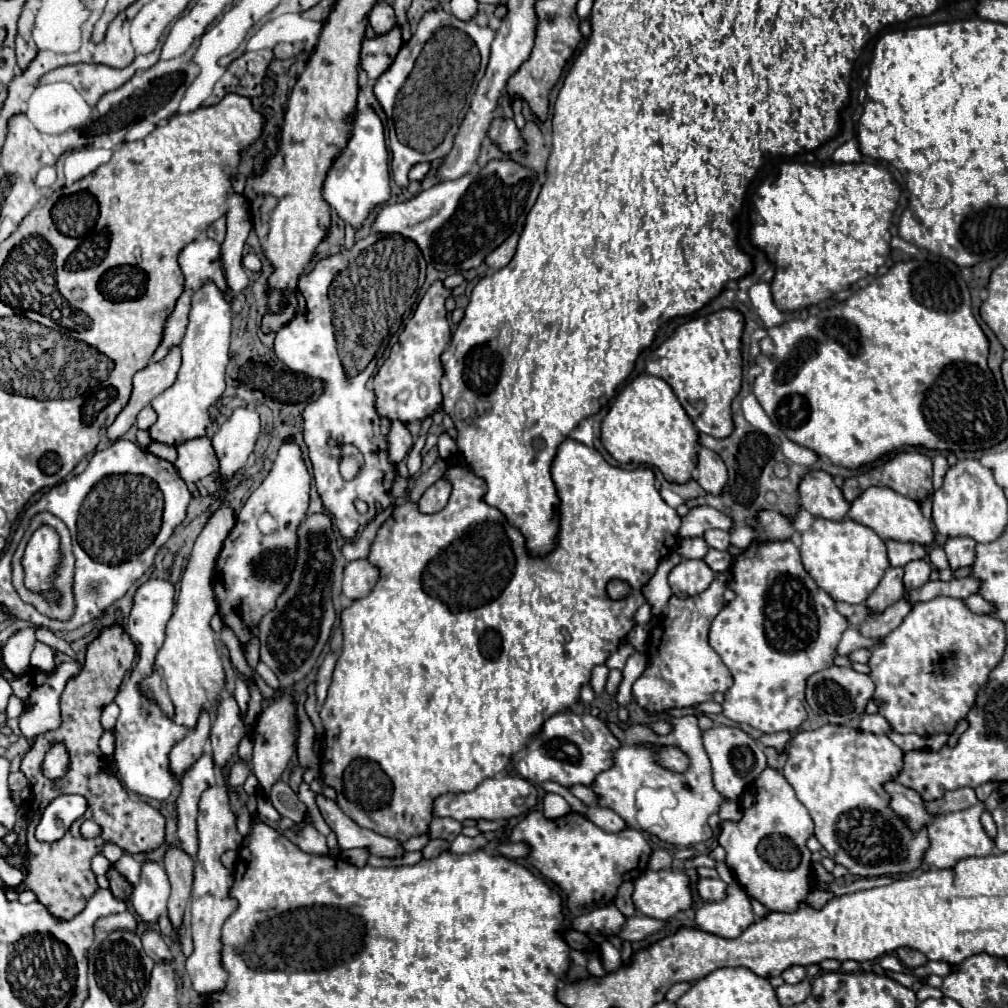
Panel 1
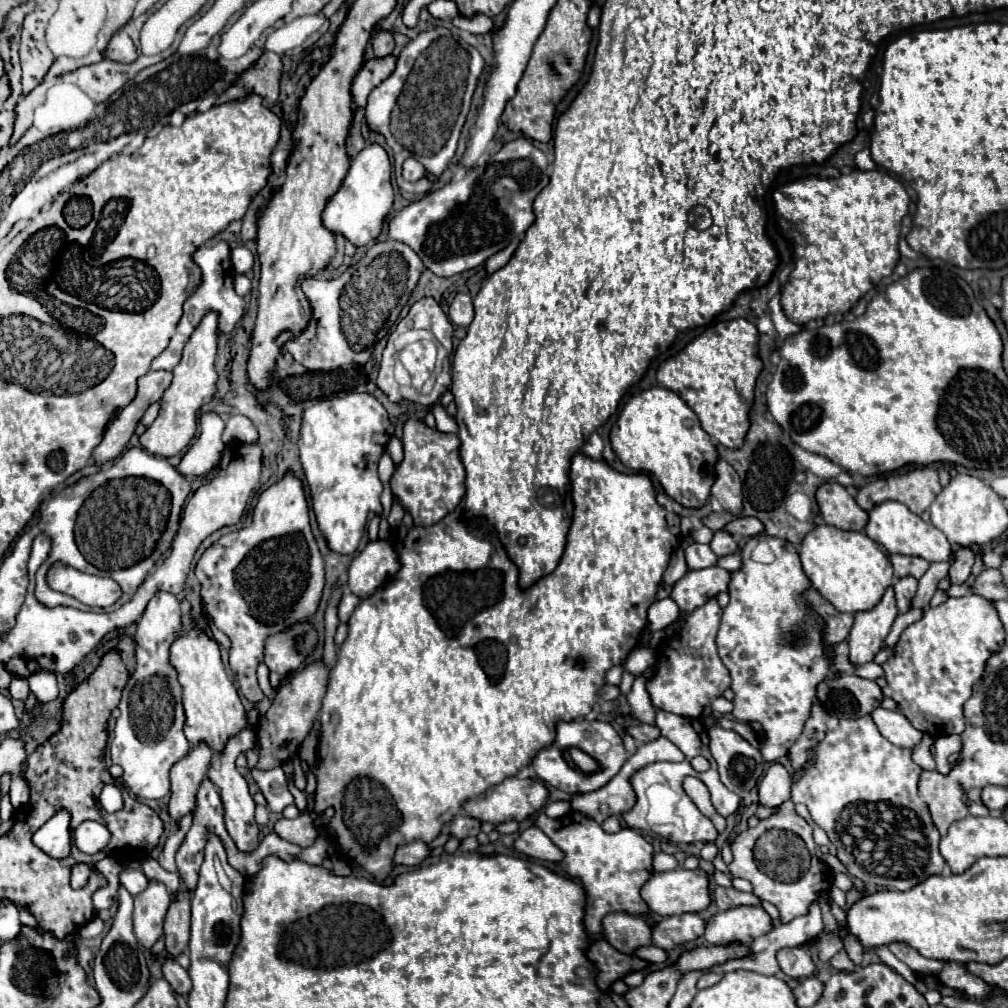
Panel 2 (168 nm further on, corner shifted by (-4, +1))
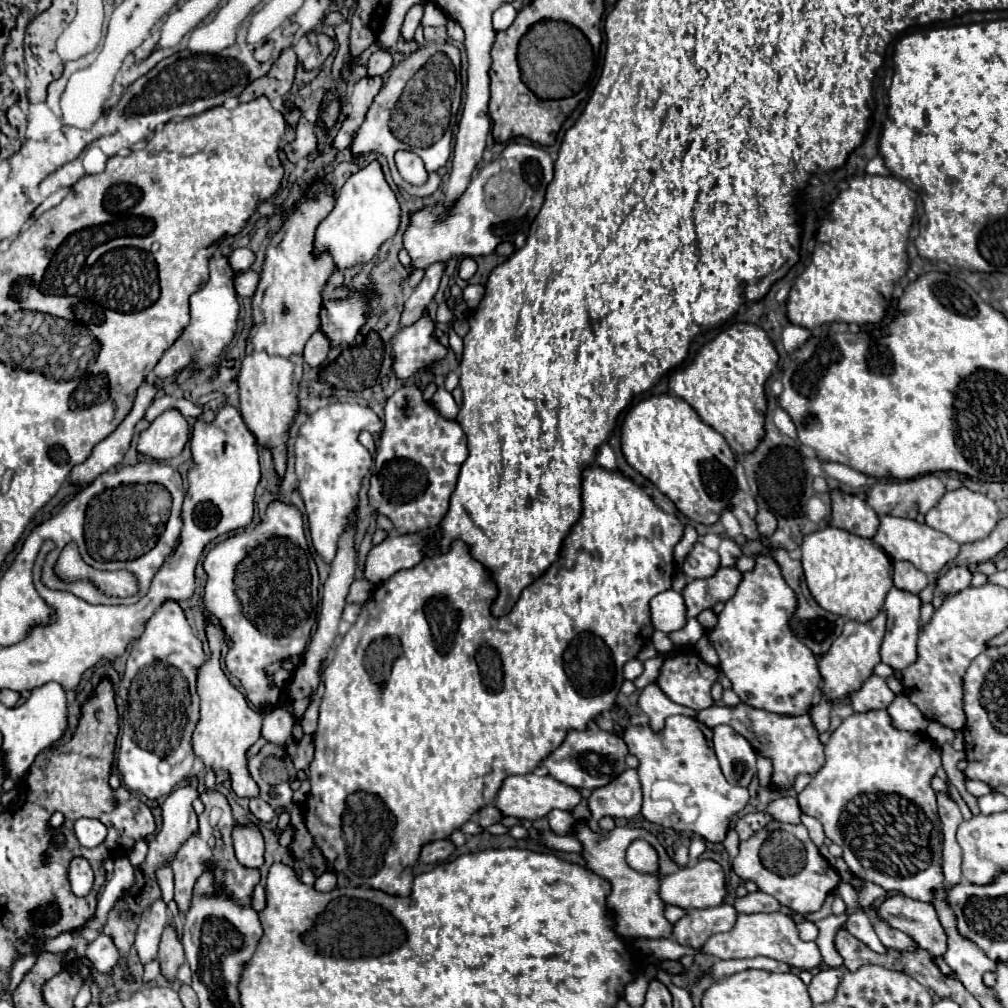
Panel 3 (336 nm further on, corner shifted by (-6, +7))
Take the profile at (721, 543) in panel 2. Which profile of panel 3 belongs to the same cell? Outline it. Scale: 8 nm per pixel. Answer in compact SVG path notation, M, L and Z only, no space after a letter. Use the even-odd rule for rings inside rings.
M723 537L721 545L719 545L719 557L721 557L723 567L733 567L735 559L741 557L741 549L731 537Z

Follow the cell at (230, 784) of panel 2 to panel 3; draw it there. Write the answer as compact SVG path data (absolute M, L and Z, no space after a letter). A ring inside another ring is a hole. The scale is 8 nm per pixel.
M237 823L233 829L235 853L241 865L261 867L263 865L263 835L255 823Z

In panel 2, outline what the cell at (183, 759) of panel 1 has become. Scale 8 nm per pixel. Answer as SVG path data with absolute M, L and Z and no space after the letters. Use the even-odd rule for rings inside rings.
M205 743L191 749L191 753L171 767L171 799L167 805L169 817L179 823L181 817L195 809L195 795L209 771L211 751Z

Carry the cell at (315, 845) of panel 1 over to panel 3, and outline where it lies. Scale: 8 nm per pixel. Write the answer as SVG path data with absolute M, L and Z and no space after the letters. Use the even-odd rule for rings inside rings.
M203 791L201 801L205 805L205 811L199 815L199 829L179 847L171 863L171 869L175 875L175 901L179 905L179 911L187 913L189 903L191 903L193 885L207 865L213 867L213 871L217 873L217 879L235 895L235 899L241 905L251 905L251 893L253 893L253 887L259 883L261 873L259 869L247 869L245 865L239 865L235 857L233 841L231 841L231 829L235 825L235 817L231 813L231 807L225 795L221 795L219 791Z

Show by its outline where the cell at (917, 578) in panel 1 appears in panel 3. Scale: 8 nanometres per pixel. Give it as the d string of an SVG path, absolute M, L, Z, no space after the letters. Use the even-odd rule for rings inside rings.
M891 589L885 601L887 633L881 645L881 661L893 669L905 669L915 663L917 633L919 633L921 599L903 589Z

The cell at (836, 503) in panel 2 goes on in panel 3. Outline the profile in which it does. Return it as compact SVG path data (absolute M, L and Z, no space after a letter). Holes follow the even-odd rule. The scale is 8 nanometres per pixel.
M841 489L831 491L831 525L855 533L859 537L873 537L879 527L877 513L857 495Z

